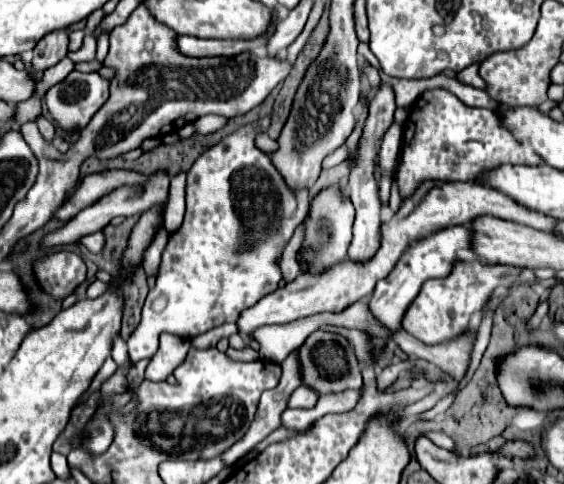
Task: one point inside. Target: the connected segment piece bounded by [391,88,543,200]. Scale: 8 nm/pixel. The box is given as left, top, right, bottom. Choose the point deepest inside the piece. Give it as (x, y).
(440, 133)

